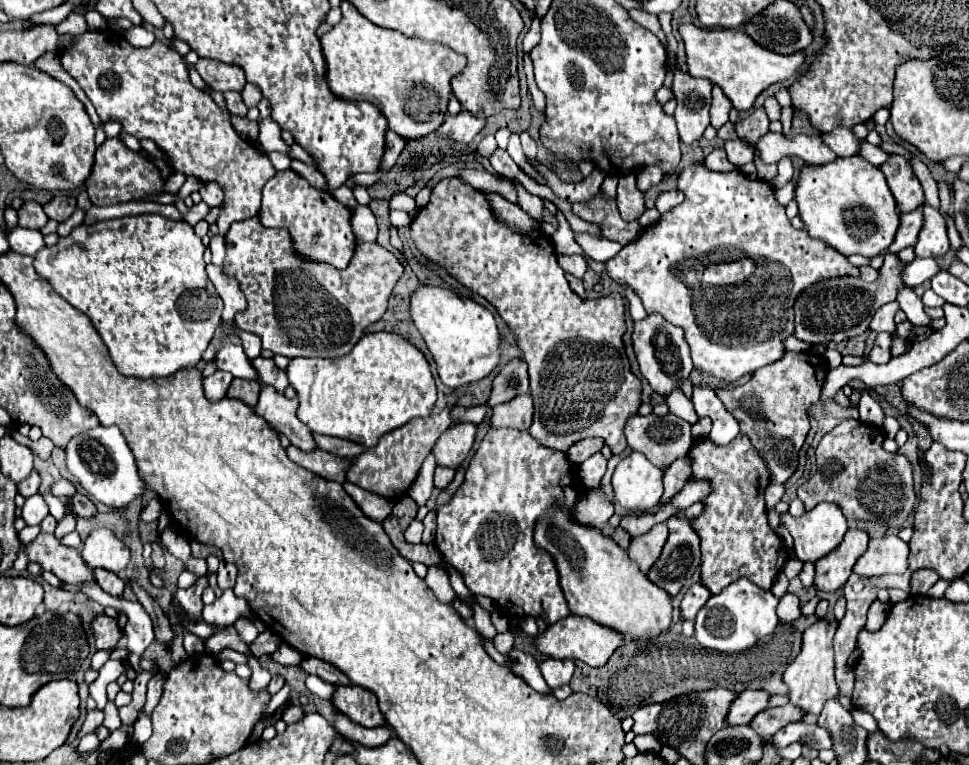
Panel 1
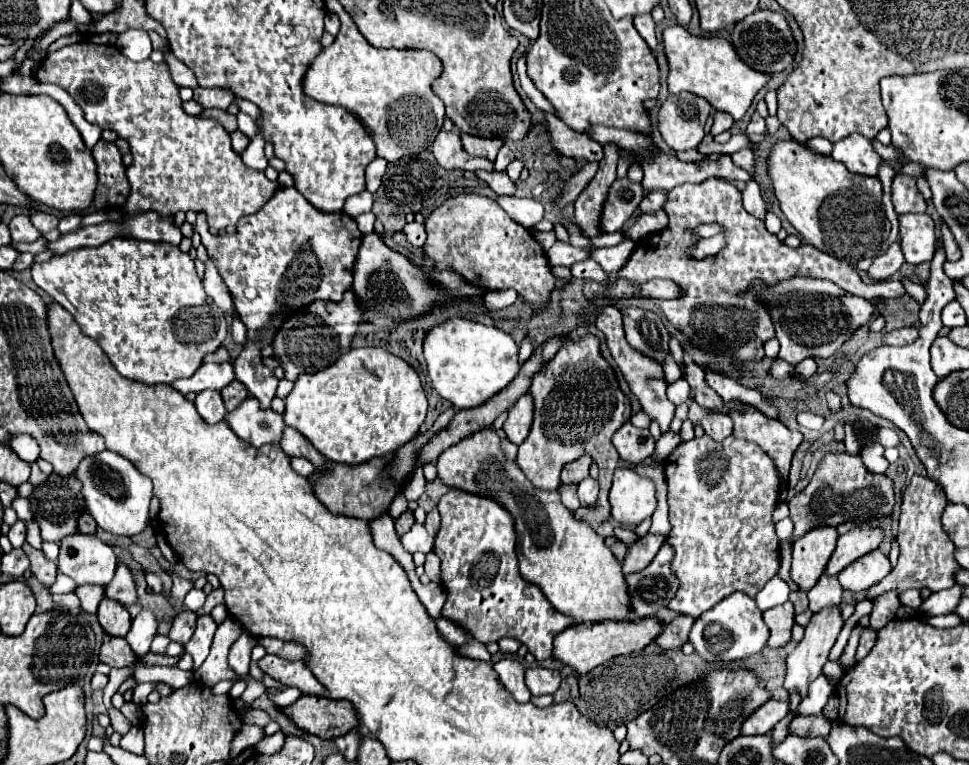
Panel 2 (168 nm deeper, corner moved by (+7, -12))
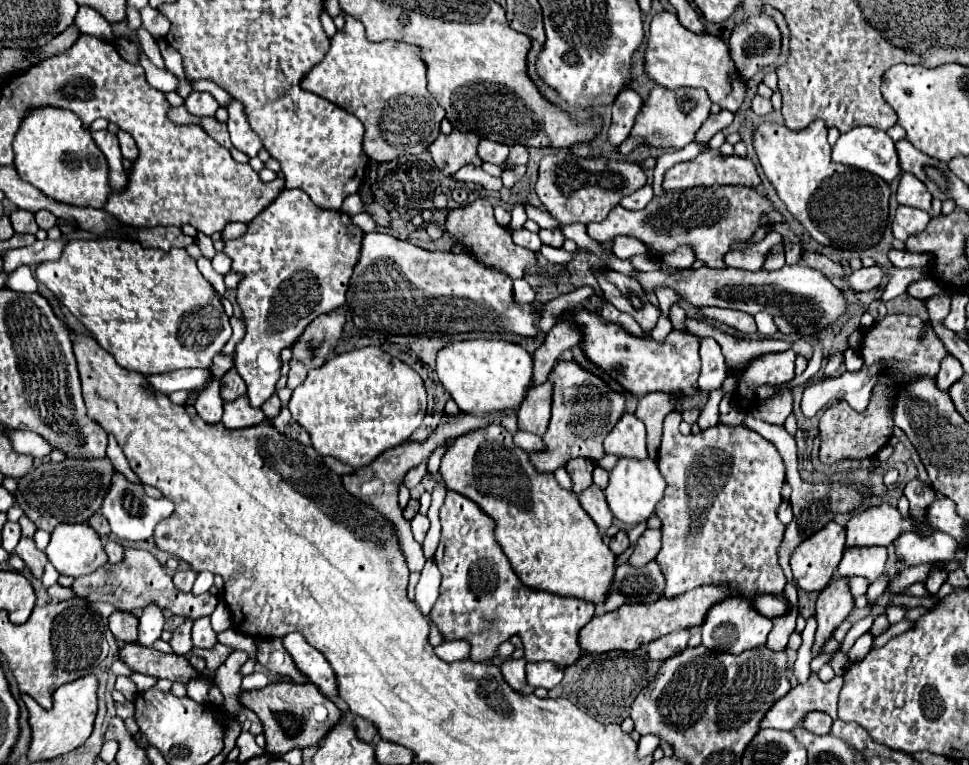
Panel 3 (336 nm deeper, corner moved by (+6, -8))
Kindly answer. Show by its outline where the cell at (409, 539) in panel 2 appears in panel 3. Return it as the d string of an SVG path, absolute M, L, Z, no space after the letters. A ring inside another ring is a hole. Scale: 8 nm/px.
M418 513L418 515L416 515L410 523L412 523L412 533L414 533L414 539L416 539L418 543L422 543L422 541L424 541L424 537L426 537L426 531L428 531L428 527L430 527L428 517Z

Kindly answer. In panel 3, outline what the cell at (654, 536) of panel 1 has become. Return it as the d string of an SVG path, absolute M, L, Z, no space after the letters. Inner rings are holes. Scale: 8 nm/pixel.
M646 529L642 533L642 537L638 539L636 549L634 549L634 553L632 553L628 563L634 565L634 567L644 567L648 561L652 561L658 555L660 539L662 539L660 529Z

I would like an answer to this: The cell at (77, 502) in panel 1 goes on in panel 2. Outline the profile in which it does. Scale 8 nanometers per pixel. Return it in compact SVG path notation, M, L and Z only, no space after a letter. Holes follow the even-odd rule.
M85 511L85 513L79 517L79 533L89 533L89 535L93 535L95 531L97 531L95 519Z

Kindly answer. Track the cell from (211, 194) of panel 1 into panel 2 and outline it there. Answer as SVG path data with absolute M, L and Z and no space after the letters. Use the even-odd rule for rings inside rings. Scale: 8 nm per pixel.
M279 187L257 213L241 217L239 229L233 237L213 237L208 231L203 213L197 215L197 233L201 235L201 243L207 249L209 259L215 261L219 275L229 287L235 311L247 329L245 347L233 361L235 379L247 387L249 395L259 401L261 409L269 409L279 381L275 373L261 363L261 345L271 345L283 321L287 321L291 313L305 309L311 301L339 303L343 299L343 293L351 287L351 271L363 233L357 229L353 217L345 213L319 213L319 209L311 207L311 203L293 187Z

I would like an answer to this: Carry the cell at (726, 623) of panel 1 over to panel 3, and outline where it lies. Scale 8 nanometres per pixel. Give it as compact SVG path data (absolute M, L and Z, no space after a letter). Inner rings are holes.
M728 597L720 603L716 603L704 619L702 625L702 645L712 649L712 651L722 651L722 653L742 653L746 649L762 647L766 645L766 637L772 631L772 621L764 615L760 615L750 599L744 597Z

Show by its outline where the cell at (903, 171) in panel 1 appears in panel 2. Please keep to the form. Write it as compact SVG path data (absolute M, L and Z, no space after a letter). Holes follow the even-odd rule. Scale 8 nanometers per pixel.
M895 175L893 179L893 205L897 215L905 213L923 213L927 203L917 189L917 179L911 175Z

